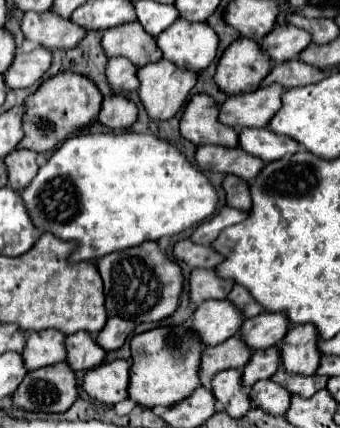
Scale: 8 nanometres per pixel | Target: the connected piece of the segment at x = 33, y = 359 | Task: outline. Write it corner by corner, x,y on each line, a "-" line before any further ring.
39,330
31,332
27,344
21,352
27,370
37,370
55,362
65,360
65,336
59,330

